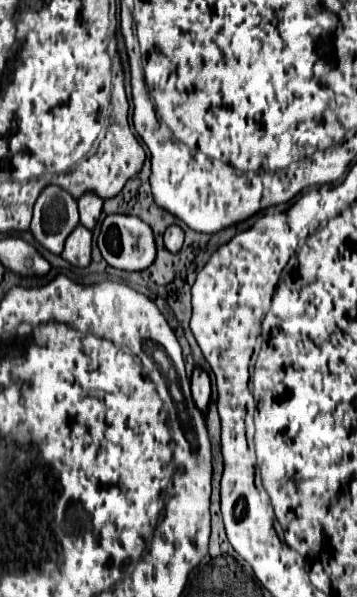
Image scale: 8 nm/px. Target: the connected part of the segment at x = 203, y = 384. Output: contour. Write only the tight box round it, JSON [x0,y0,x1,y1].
[192,366,210,416]

